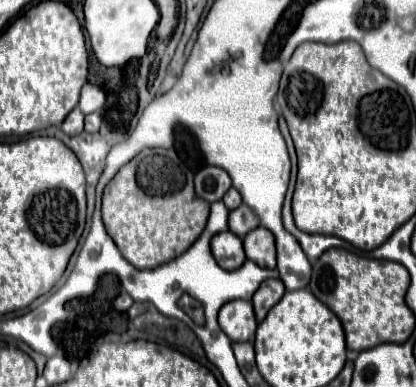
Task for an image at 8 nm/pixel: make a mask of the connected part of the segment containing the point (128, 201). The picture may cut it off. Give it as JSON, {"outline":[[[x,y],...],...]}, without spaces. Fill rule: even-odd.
{"outline":[[[174,150],[140,152],[118,170],[102,194],[102,220],[120,254],[134,268],[156,268],[186,252],[206,226],[210,204],[196,196],[192,170],[178,164]]]}

